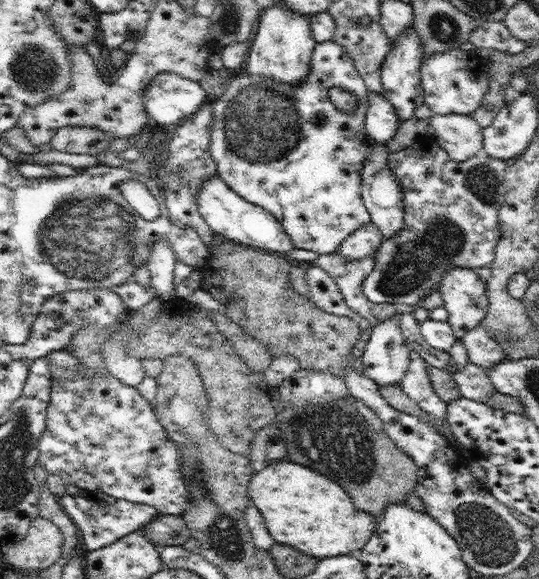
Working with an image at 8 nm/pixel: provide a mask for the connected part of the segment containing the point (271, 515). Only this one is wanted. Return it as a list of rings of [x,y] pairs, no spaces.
[[[279,461],[254,475],[248,485],[250,500],[261,509],[267,529],[277,543],[323,559],[347,555],[353,549],[363,550],[375,532],[375,517],[359,511],[343,487],[313,469]]]

